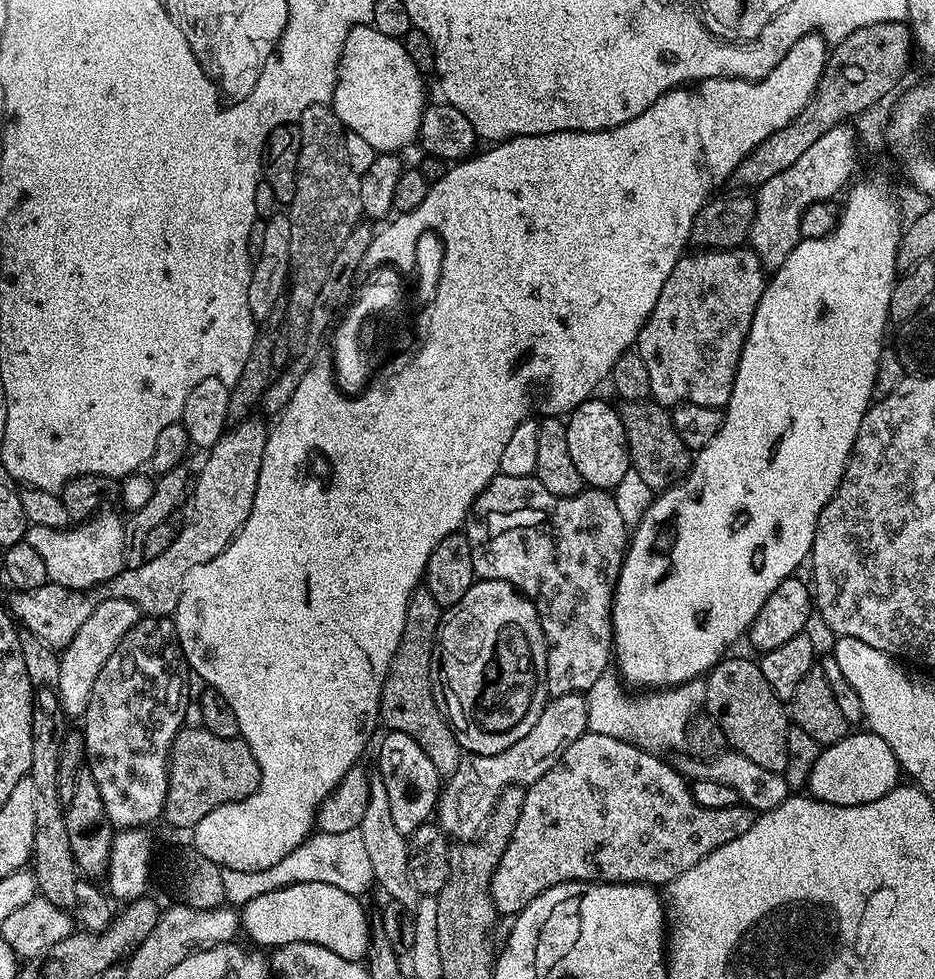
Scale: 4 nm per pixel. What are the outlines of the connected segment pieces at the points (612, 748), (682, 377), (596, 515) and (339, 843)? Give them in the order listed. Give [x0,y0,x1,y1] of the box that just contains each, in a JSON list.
[[490,731,757,917],[634,246,766,409],[466,474,630,696],[221,828,374,906]]

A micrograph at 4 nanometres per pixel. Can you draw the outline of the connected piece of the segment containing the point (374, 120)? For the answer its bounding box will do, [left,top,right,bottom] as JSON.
[331,24,425,154]

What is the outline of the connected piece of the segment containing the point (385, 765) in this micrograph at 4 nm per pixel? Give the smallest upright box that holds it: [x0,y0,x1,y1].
[378,730,442,837]

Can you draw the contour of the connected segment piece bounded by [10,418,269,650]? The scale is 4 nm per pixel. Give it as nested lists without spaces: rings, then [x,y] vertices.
[[[249,418],[236,423],[225,431],[220,441],[214,447],[207,449],[204,465],[200,468],[200,473],[196,476],[196,485],[190,488],[190,500],[192,496],[192,505],[188,508],[188,525],[184,529],[177,531],[173,535],[170,546],[162,554],[158,554],[158,558],[153,560],[145,559],[143,564],[134,566],[133,568],[124,567],[117,577],[110,578],[101,584],[96,590],[76,591],[65,585],[56,583],[47,583],[38,586],[36,589],[28,591],[13,591],[12,604],[10,603],[10,612],[18,621],[19,627],[30,634],[36,635],[46,646],[55,650],[62,650],[66,646],[70,646],[70,642],[74,638],[74,634],[78,634],[78,626],[82,622],[86,622],[86,618],[90,618],[90,614],[94,611],[97,604],[104,598],[126,598],[126,602],[134,602],[134,606],[141,614],[148,618],[158,616],[171,617],[176,611],[180,595],[182,594],[182,582],[186,578],[186,574],[196,564],[205,564],[208,560],[212,560],[215,556],[228,545],[237,532],[248,520],[248,515],[252,509],[254,502],[254,494],[258,486],[258,470],[262,466],[262,454],[266,446],[266,438],[268,437],[269,425],[263,424],[257,418]]]

